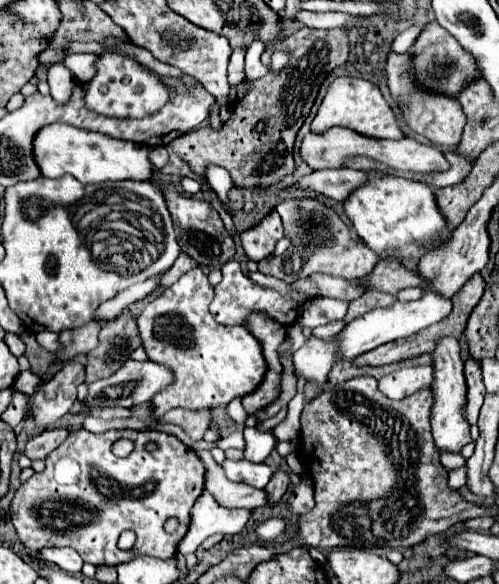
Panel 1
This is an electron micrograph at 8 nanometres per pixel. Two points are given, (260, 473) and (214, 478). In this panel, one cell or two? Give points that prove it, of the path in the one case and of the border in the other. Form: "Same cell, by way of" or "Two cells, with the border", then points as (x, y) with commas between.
Two cells, with the border (222, 466), (225, 476), (227, 476), (229, 480), (232, 480), (233, 482), (244, 482), (245, 484), (255, 486), (255, 488), (265, 489)

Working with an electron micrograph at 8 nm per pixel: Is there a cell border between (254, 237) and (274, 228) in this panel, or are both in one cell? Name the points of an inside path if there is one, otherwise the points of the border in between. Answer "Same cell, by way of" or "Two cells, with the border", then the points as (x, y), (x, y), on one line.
Same cell, by way of (263, 230)

